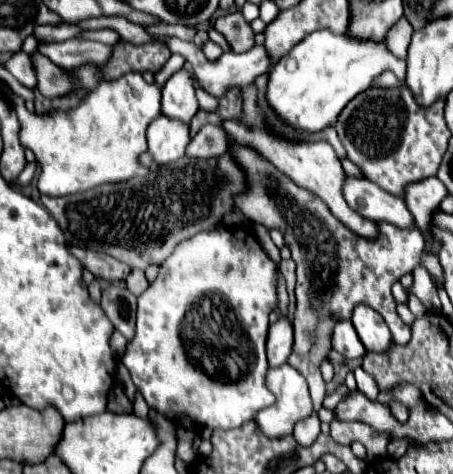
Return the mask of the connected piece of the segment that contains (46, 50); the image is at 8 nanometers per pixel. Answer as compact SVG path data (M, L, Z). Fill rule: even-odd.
M68 39L62 43L40 43L38 53L46 55L52 63L56 63L62 69L80 67L84 63L102 65L108 61L112 47L96 43L96 41L80 41L80 39Z

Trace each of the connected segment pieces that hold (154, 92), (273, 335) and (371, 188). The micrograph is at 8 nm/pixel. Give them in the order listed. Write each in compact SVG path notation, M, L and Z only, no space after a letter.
M126 73L114 81L100 83L86 99L80 101L74 109L60 111L52 109L46 111L46 115L36 115L24 107L22 97L14 95L12 105L14 111L22 123L20 139L22 145L32 149L36 155L36 163L40 165L40 177L38 177L38 189L40 193L58 197L58 195L70 195L78 191L88 191L102 183L120 183L126 179L132 179L136 175L144 173L144 167L140 165L138 157L148 149L146 145L146 127L150 121L161 114L161 89L154 83L146 83L142 79L142 73Z
M280 317L268 331L268 363L270 367L280 367L288 361L292 353L292 323L286 317Z
M346 177L342 187L344 199L352 211L360 213L366 219L388 221L402 229L414 227L414 217L408 211L402 199L394 199L388 191L382 191L378 185L370 183L364 177Z

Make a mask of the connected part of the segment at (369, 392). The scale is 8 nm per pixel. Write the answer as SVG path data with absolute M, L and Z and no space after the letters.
M362 367L354 369L354 377L358 383L358 391L362 391L368 399L376 400L380 391L377 383L374 383L374 377L366 375L366 371L362 371Z

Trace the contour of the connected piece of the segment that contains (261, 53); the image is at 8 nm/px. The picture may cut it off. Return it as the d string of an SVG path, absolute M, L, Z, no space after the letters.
M168 37L166 39L166 47L170 47L172 53L180 53L186 57L186 61L192 65L192 71L196 75L196 79L202 83L202 87L214 95L214 97L220 97L226 93L228 87L242 87L242 85L250 85L256 81L256 77L260 75L268 75L272 71L272 63L270 63L270 57L266 53L266 47L264 45L256 45L252 47L250 51L246 53L224 53L218 61L208 61L202 53L200 47L196 47L192 41L182 41L178 37Z

